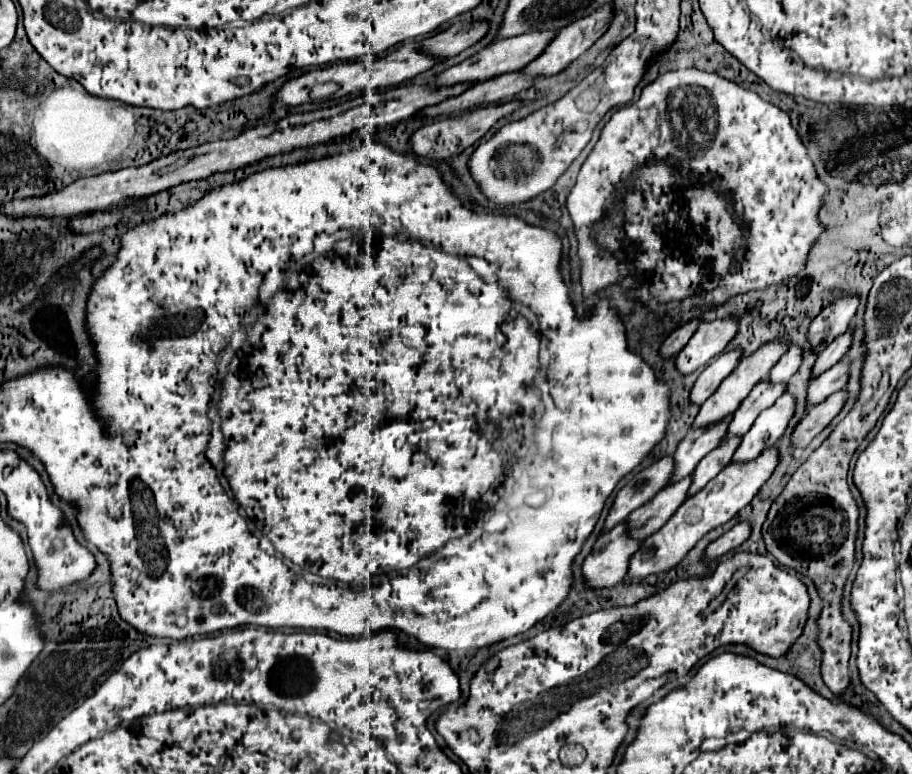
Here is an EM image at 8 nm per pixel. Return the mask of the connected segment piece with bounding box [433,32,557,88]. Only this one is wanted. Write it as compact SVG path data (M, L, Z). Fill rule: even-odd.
M529 32L529 34L523 34L523 36L497 40L491 46L483 48L481 52L473 54L471 58L463 60L461 64L455 64L455 66L447 68L445 72L437 74L435 80L433 80L433 86L441 88L441 86L453 86L453 84L467 84L467 82L473 84L473 82L485 82L491 76L501 76L505 72L517 72L517 68L527 66L533 58L537 58L541 54L545 50L545 46L549 44L549 40L553 40L555 34L557 32Z

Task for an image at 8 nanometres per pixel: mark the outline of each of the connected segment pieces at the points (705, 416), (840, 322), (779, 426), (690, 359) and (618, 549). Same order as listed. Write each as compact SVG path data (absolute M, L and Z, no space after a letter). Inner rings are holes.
M771 342L771 344L765 344L765 346L761 346L757 352L753 352L751 356L747 356L747 358L743 358L739 364L737 364L737 370L733 370L721 384L719 384L719 388L701 404L701 408L699 408L699 414L697 414L697 418L695 418L695 422L693 422L693 426L695 428L707 428L707 426L711 426L711 424L717 424L717 422L721 422L721 420L725 420L725 416L729 416L731 412L735 412L735 408L741 404L741 400L761 382L761 380L765 380L765 376L769 374L769 370L773 368L773 364L785 354L785 344L783 342Z
M849 294L823 308L817 314L817 318L811 320L807 330L807 342L813 354L821 354L839 334L843 334L849 328L849 322L855 316L857 306L857 296Z
M783 394L771 408L763 410L751 430L741 438L741 444L737 452L733 454L733 464L745 464L749 460L755 460L763 450L771 448L781 434L785 432L791 416L793 416L795 400L791 394Z
M729 316L715 322L699 324L697 334L685 344L685 348L675 356L675 368L679 374L687 376L697 368L703 368L711 358L719 356L727 342L733 340L737 332L737 318Z
M617 524L611 532L597 538L591 554L583 560L581 574L585 586L603 590L617 586L629 568L629 558L637 552L639 540L627 536L627 524Z

